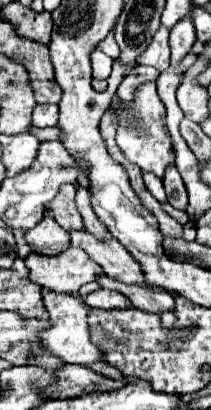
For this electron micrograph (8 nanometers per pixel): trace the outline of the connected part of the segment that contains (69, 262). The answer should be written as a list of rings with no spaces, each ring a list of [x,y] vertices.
[[[65,249],[55,257],[29,253],[25,257],[31,281],[55,293],[77,293],[83,283],[95,281],[103,269],[83,249]]]

